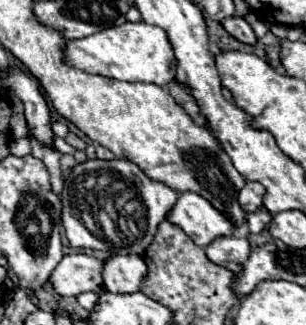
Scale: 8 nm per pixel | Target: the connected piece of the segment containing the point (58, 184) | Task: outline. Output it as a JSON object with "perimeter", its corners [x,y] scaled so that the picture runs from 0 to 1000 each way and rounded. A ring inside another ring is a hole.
{"perimeter":[[[101,425],[105,477],[118,486],[134,486],[147,498],[154,523],[163,535],[163,560],[173,591],[199,603],[206,591],[206,548],[199,548],[196,486],[199,471],[173,455],[144,452],[134,443],[121,443],[108,425]]]}

